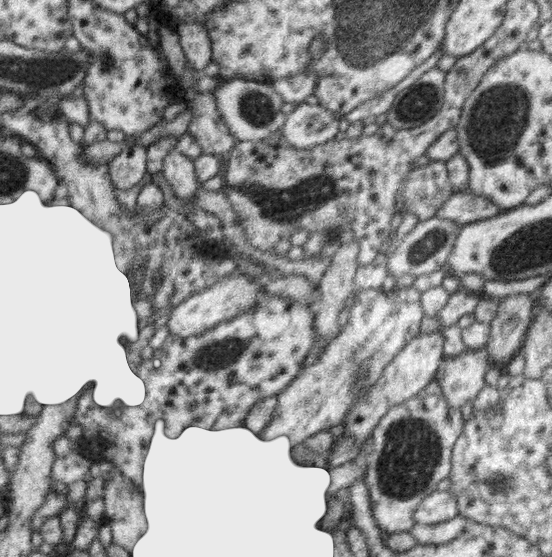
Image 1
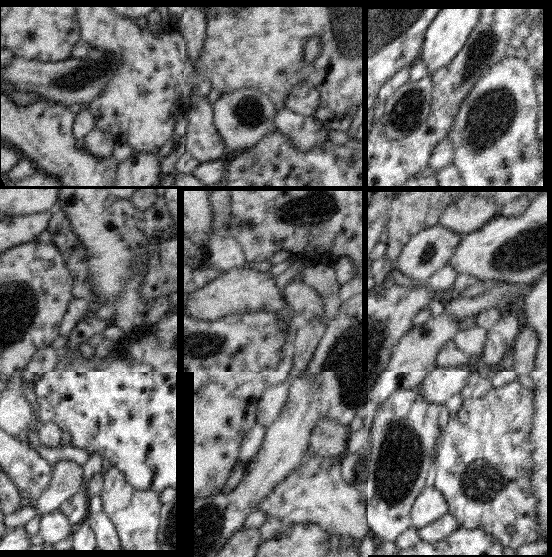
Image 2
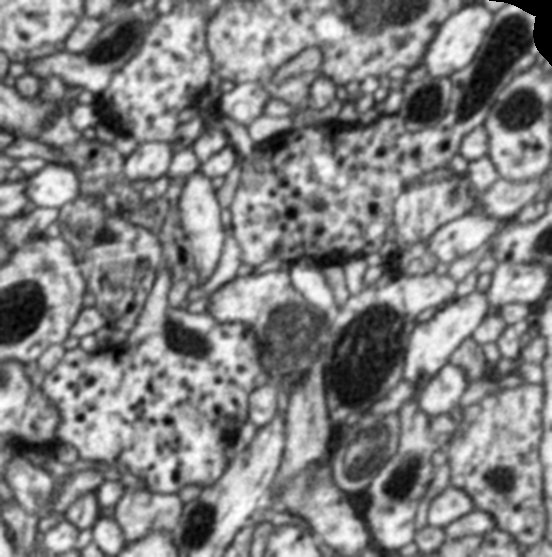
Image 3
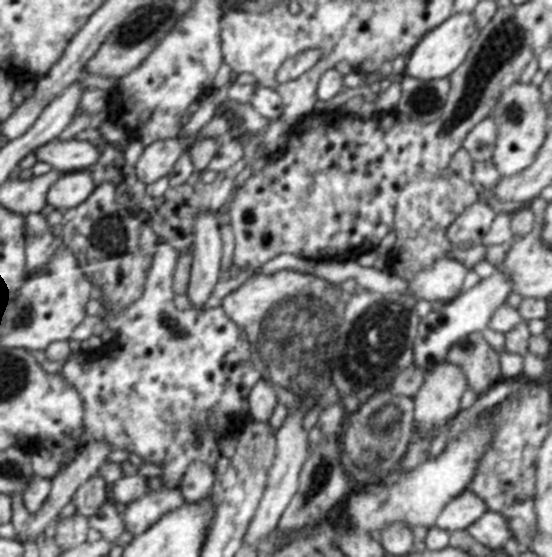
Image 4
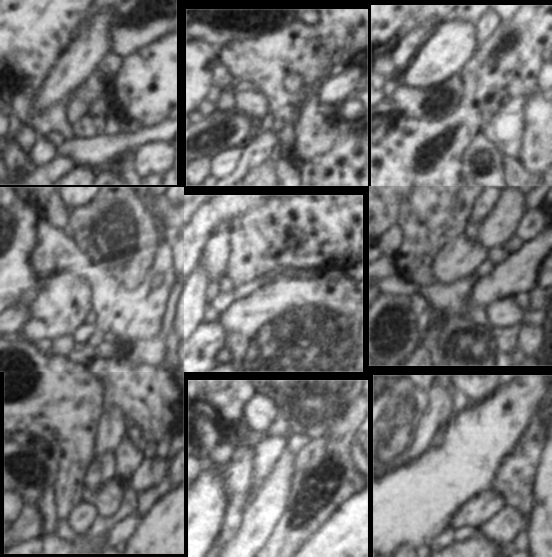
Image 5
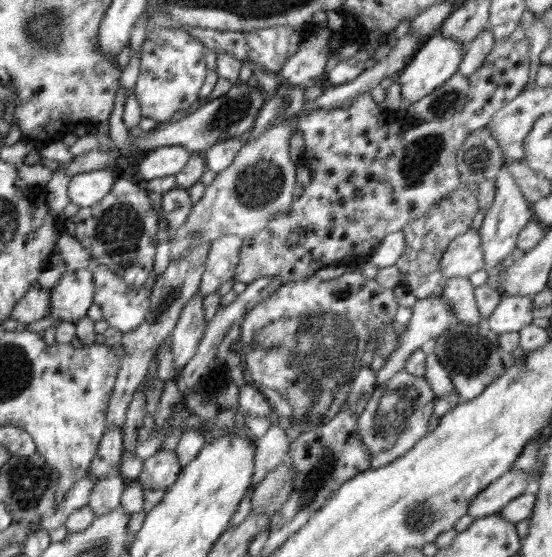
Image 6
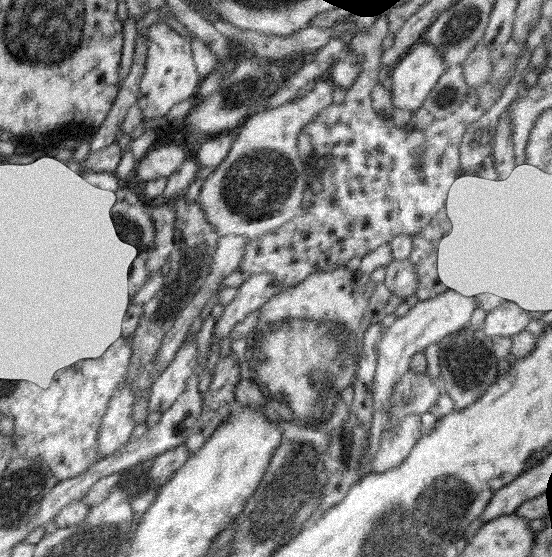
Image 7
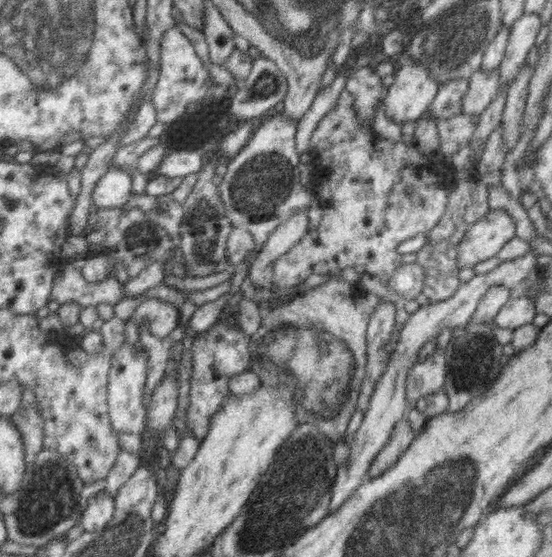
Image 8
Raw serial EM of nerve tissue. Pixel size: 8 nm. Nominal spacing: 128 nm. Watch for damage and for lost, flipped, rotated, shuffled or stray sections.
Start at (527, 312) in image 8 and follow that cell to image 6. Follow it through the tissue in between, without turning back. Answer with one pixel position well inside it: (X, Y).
(515, 312)

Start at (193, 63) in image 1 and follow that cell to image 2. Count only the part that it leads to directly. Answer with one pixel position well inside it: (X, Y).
(190, 26)

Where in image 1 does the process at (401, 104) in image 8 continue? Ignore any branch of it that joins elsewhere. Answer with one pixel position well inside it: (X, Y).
(479, 12)

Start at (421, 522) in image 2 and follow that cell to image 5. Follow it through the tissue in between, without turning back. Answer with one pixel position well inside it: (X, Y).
(473, 513)

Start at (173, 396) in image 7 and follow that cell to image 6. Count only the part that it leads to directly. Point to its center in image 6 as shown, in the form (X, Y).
(187, 336)

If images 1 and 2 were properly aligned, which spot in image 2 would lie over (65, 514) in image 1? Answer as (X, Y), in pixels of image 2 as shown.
(63, 510)

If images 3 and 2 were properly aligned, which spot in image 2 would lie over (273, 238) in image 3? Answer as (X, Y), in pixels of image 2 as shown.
(270, 240)

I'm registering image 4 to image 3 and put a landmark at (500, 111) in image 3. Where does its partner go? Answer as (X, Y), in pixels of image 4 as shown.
(491, 112)

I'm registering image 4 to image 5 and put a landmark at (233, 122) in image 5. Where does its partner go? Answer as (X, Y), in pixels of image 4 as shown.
(236, 111)

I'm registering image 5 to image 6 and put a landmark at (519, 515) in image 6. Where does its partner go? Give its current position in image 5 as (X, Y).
(520, 521)

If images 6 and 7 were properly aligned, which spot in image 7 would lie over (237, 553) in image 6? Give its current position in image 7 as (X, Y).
(240, 554)

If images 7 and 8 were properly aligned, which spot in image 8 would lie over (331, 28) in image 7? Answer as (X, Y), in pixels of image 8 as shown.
(334, 34)

